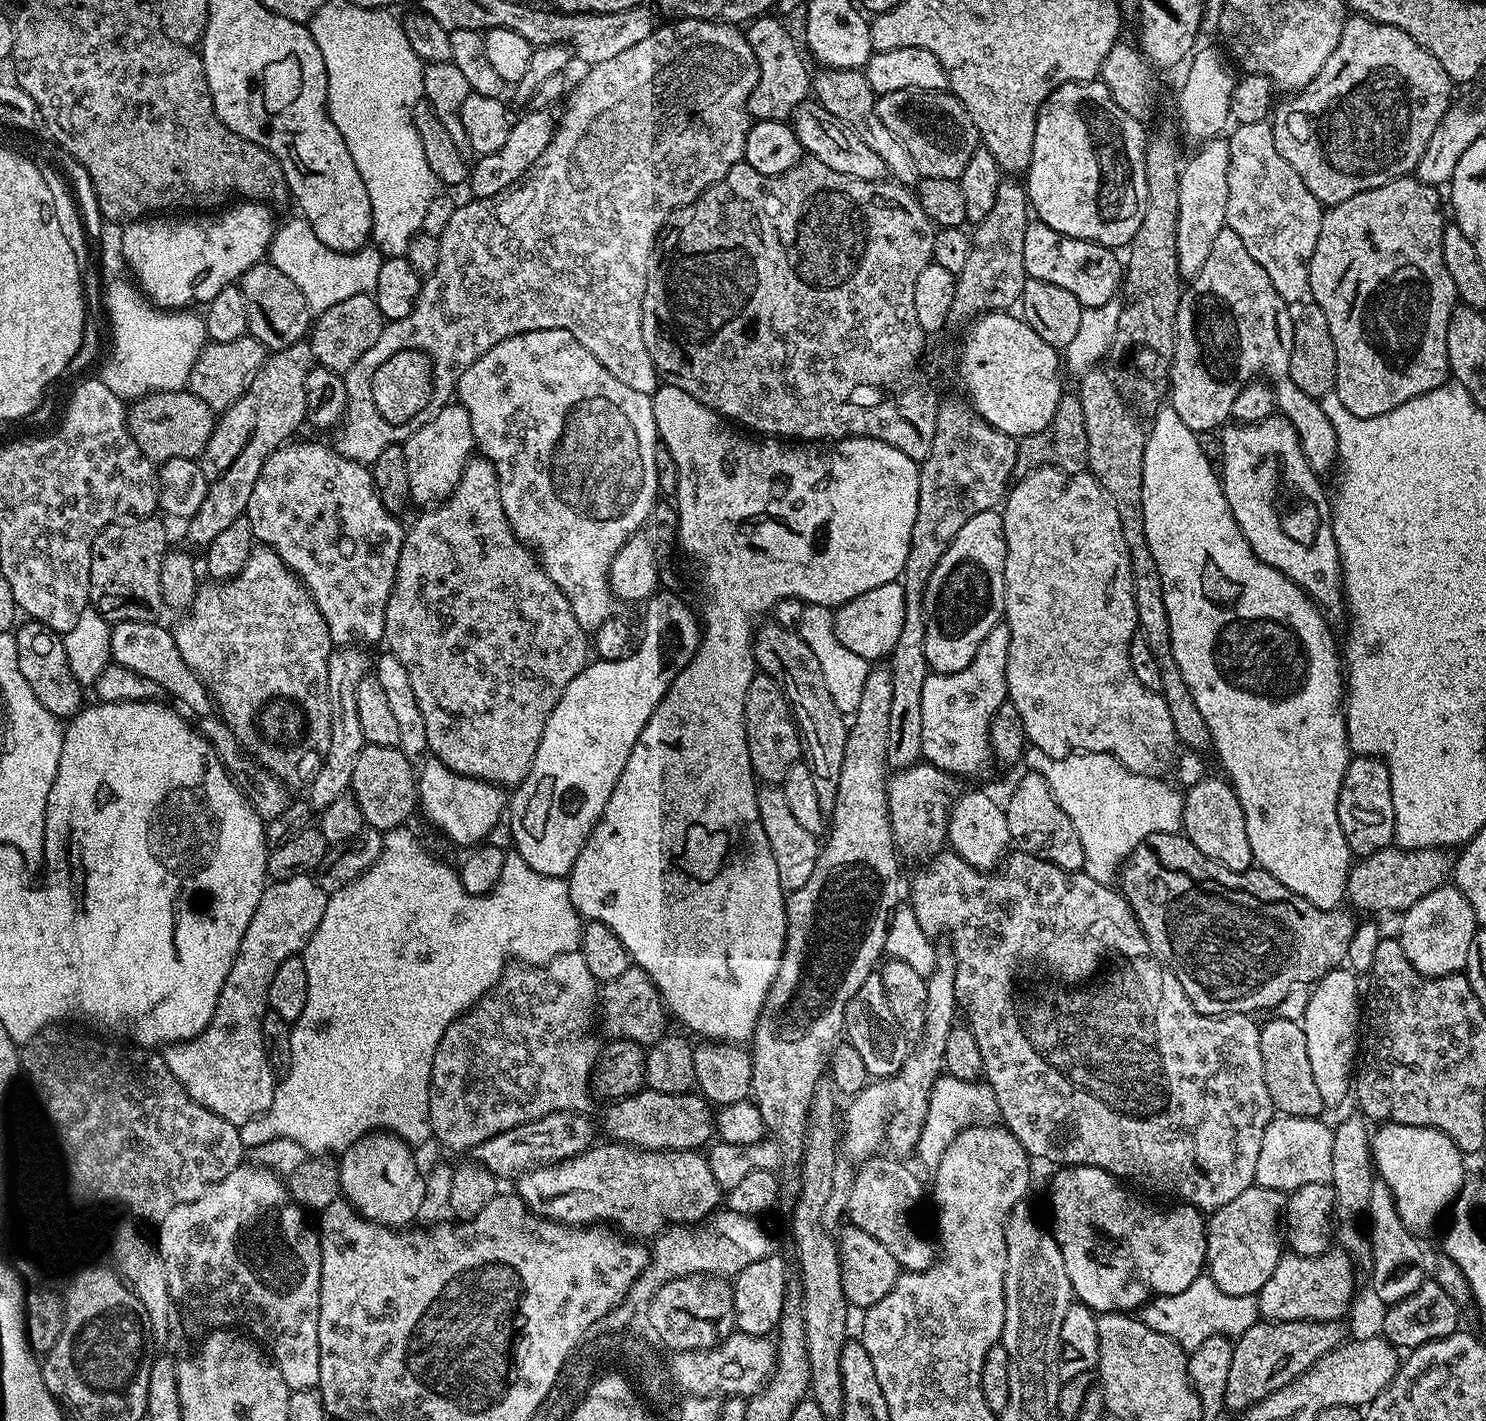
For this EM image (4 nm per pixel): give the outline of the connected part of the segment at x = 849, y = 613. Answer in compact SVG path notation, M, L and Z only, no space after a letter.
M891 580L882 586L874 586L874 590L866 590L858 598L841 604L834 612L836 637L846 650L854 650L854 654L869 662L880 662L891 657L894 646L898 642L898 634L902 634L902 622L906 618L906 594L903 583Z

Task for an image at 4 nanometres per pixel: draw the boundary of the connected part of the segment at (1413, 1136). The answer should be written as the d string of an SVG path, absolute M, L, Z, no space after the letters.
M1383 1123L1373 1131L1373 1167L1395 1200L1402 1224L1417 1238L1425 1238L1438 1218L1455 1203L1466 1170L1465 1155L1448 1135L1428 1127Z

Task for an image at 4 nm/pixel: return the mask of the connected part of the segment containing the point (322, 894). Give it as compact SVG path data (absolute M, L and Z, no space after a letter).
M312 874L287 876L284 880L269 883L258 902L258 910L254 910L254 918L250 918L250 926L246 926L246 934L238 946L238 954L230 966L230 974L222 986L216 1009L206 1030L202 1030L202 1034L198 1034L193 1040L182 1040L163 1049L166 1066L170 1066L174 1078L178 1078L186 1094L194 1098L194 1102L206 1106L206 1110L226 1118L226 1121L237 1126L263 1114L276 1093L278 1080L272 1065L268 1063L262 1038L264 1014L269 1011L270 982L278 971L278 966L282 966L286 958L303 953L314 930L318 930L318 922L322 922L322 914L326 914L328 898L329 893L325 892Z

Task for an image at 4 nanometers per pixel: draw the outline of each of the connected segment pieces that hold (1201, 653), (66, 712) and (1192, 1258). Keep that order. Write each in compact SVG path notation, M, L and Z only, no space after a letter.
M1171 406L1161 407L1151 420L1152 428L1150 424L1144 441L1142 514L1146 542L1150 546L1150 554L1154 554L1154 562L1158 562L1158 574L1162 578L1162 594L1166 602L1166 614L1170 620L1170 646L1174 650L1174 658L1182 670L1182 678L1186 678L1186 686L1190 686L1190 694L1194 694L1194 703L1198 705L1202 718L1206 718L1206 726L1212 739L1211 751L1216 752L1221 766L1228 771L1226 779L1238 794L1238 802L1246 818L1246 838L1250 838L1253 861L1265 872L1278 878L1282 886L1306 898L1306 902L1327 912L1339 909L1346 900L1348 870L1354 863L1354 857L1348 849L1348 843L1342 834L1342 826L1338 822L1338 794L1342 790L1342 778L1348 769L1350 753L1348 731L1344 721L1346 676L1342 671L1341 653L1338 648L1336 652L1336 640L1328 629L1329 621L1320 605L1300 585L1286 578L1286 574L1282 574L1274 566L1263 564L1252 553L1250 542L1246 542L1226 502L1221 477L1217 469L1216 472L1212 469L1212 464L1200 445L1201 437L1192 432L1190 426L1182 422L1182 418L1178 418L1178 414Z
M28 618L23 622L25 624L21 623L14 632L18 650L18 670L22 670L22 678L30 682L30 690L34 690L34 696L38 698L38 702L42 702L42 706L46 706L46 710L50 710L50 714L61 718L75 716L85 703L86 692L71 672L65 637L37 620Z
M1078 1164L1061 1167L1057 1172L1060 1173L1052 1180L1052 1224L1050 1223L1050 1231L1056 1237L1058 1246L1062 1250L1062 1260L1066 1262L1066 1274L1070 1274L1072 1290L1079 1303L1085 1304L1087 1308L1092 1309L1097 1314L1102 1312L1131 1313L1147 1304L1153 1297L1173 1296L1186 1290L1186 1286L1190 1286L1190 1282L1194 1282L1194 1278L1198 1278L1205 1271L1208 1258L1208 1234L1205 1217L1199 1208L1193 1208L1192 1205L1183 1202L1172 1206L1176 1208L1151 1208L1150 1205L1143 1204L1138 1197L1131 1196L1127 1192L1129 1189L1121 1181L1101 1168L1091 1168L1085 1164Z

